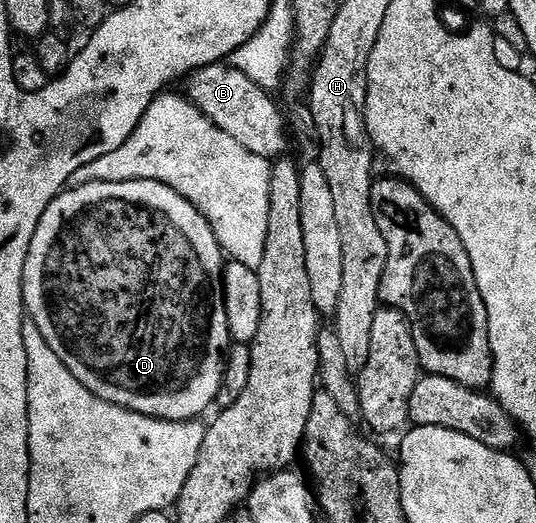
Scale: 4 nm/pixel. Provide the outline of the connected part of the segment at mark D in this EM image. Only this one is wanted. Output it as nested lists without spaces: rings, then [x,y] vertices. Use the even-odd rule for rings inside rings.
[[[130,179],[123,183],[78,184],[77,189],[73,188],[66,188],[65,192],[56,197],[51,207],[43,211],[39,227],[35,227],[23,271],[23,295],[28,320],[33,321],[39,331],[43,331],[47,347],[51,347],[51,351],[63,359],[67,371],[71,371],[71,375],[75,375],[75,379],[79,379],[87,391],[99,395],[99,399],[107,399],[107,403],[115,403],[148,417],[157,417],[161,421],[191,421],[200,418],[200,413],[207,412],[209,404],[211,407],[217,400],[227,354],[231,348],[223,284],[227,261],[221,252],[221,245],[215,239],[215,231],[191,202],[158,181]]]

